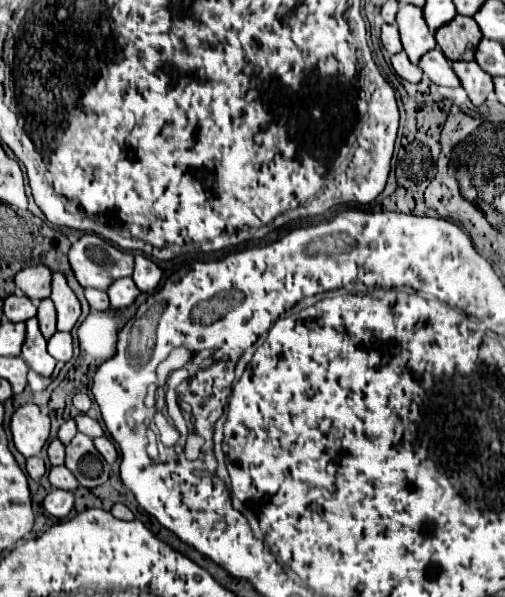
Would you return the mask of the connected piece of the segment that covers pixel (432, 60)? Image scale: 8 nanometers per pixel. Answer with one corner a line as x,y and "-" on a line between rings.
436,46
434,50
430,50
428,54
422,56
422,60
418,62
418,66
422,64
422,72
436,84
436,86
450,86
456,88
460,86
456,74
452,72
450,62
446,60
446,56
442,54
442,50

